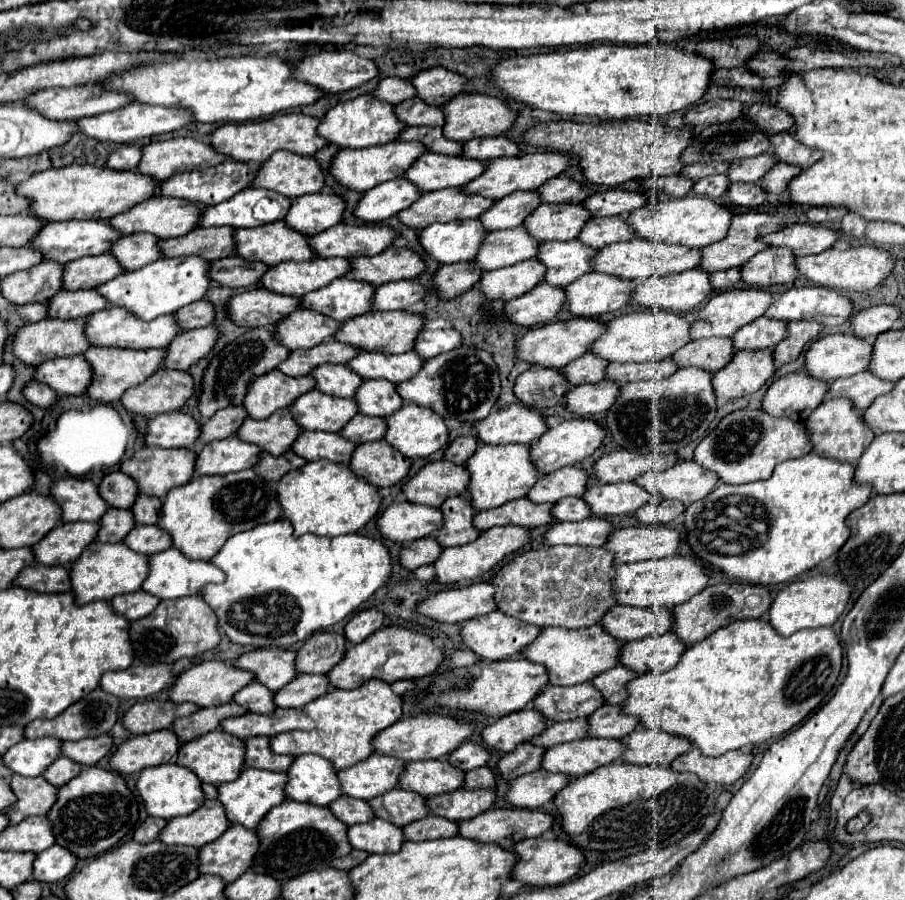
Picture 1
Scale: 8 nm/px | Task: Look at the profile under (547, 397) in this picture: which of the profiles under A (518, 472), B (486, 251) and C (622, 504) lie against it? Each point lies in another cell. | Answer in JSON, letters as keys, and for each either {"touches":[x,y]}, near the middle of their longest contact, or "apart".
{"A":"apart","B":"apart","C":"apart"}

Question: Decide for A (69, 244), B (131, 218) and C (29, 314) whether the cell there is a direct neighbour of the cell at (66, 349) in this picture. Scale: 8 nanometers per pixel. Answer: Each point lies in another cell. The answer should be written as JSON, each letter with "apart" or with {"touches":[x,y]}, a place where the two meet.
{"A":"apart","B":"apart","C":{"touches":[36,321]}}

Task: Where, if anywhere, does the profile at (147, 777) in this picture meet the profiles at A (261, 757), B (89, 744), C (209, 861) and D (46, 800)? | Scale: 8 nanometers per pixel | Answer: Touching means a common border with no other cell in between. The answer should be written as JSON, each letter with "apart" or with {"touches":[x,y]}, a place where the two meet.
{"A":"apart","B":"apart","C":"apart","D":"apart"}

